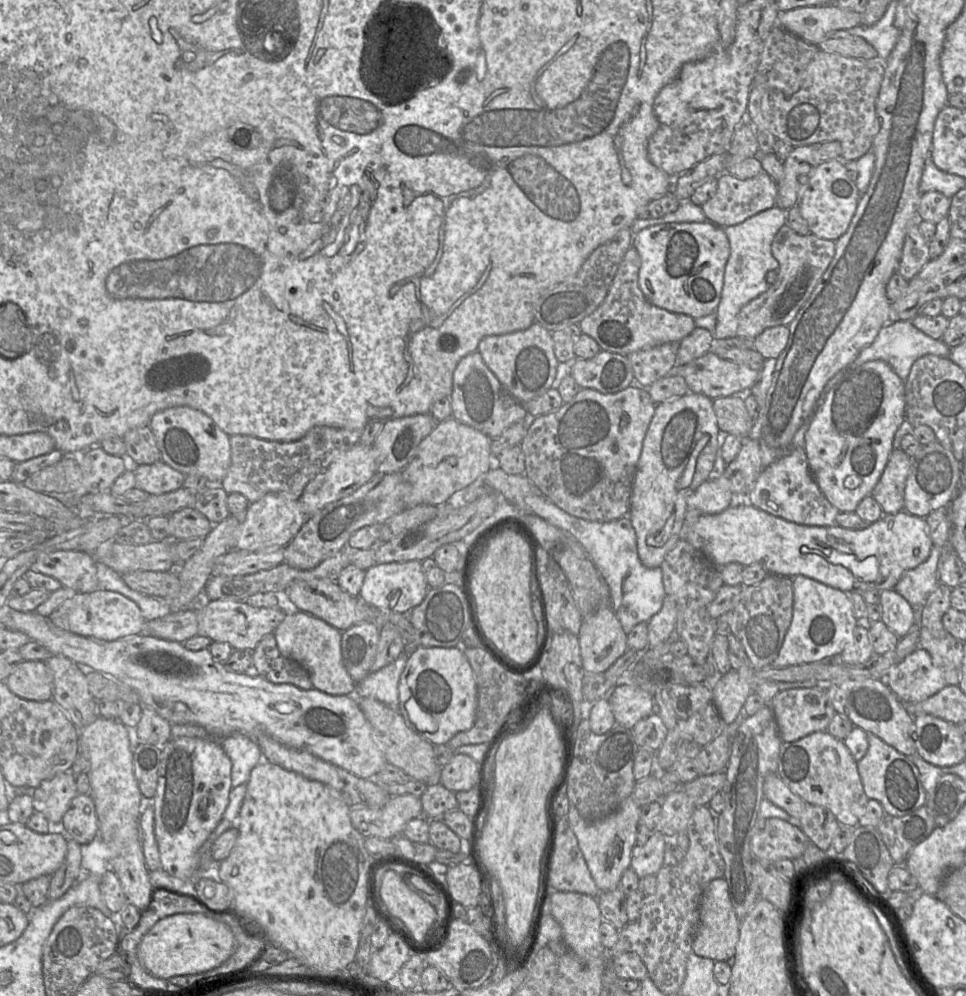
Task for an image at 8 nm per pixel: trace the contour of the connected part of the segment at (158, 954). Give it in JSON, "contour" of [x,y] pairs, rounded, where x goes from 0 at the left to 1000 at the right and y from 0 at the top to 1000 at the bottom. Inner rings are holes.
{"contour":[[[181,918],[165,924],[147,942],[143,961],[148,971],[159,981],[204,978],[219,974],[242,957],[241,933],[210,918]]]}

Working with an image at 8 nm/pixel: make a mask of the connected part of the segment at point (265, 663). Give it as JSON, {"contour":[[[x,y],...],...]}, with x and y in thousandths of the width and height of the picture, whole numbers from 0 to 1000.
{"contour":[[[284,635],[274,638],[260,657],[262,675],[275,683],[285,687],[301,687],[313,693],[325,691],[319,674],[290,656]]]}

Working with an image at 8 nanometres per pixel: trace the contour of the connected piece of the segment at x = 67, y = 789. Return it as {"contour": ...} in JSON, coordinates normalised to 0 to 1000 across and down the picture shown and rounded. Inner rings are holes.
{"contour":[[[66,775],[45,784],[32,800],[35,814],[45,818],[54,831],[62,831],[65,818],[80,798],[78,780],[73,775]]]}

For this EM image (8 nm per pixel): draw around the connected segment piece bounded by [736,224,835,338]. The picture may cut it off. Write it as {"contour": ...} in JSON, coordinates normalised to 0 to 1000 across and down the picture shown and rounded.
{"contour":[[[813,225],[800,239],[798,254],[805,263],[803,282],[766,311],[762,332],[766,339],[782,339],[794,329],[816,327],[821,322],[860,264],[864,242],[840,234],[827,236]]]}

